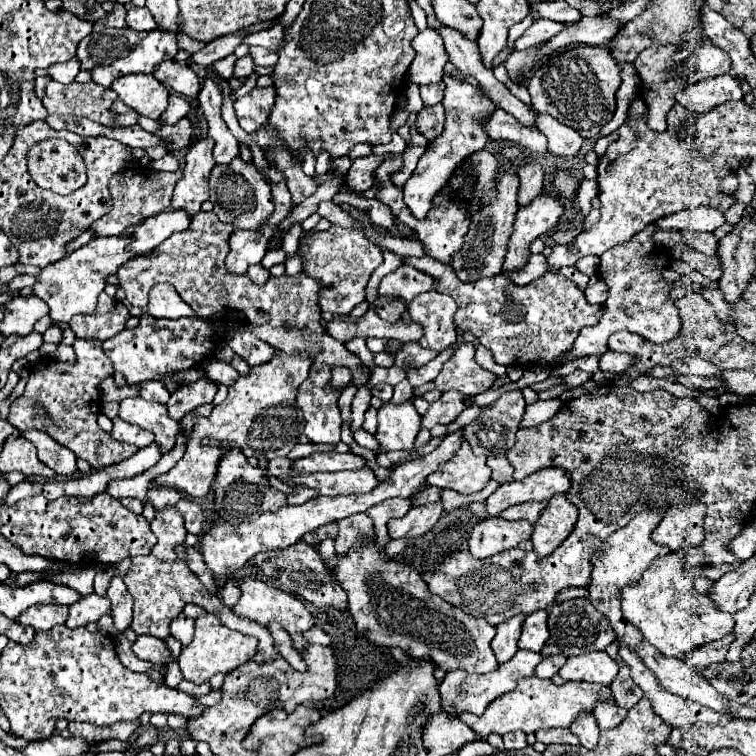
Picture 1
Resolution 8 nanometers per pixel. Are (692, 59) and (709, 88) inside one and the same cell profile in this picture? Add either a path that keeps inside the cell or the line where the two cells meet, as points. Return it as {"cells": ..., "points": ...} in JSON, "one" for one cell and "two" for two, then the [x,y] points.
{"cells":"two","points":[[676,102],[676,95],[682,89],[688,87],[688,85],[731,73]]}

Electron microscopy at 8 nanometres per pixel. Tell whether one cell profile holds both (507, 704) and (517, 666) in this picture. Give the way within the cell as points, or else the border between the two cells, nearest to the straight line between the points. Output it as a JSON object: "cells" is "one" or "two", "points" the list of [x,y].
{"cells":"two","points":[[459,718],[461,714],[465,713],[482,716],[490,703],[516,688],[520,677],[529,677],[535,674]]}

